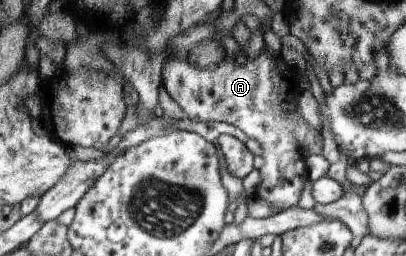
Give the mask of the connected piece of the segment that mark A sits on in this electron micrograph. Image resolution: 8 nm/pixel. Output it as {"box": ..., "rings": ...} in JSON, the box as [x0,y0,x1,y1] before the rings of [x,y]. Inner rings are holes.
{"box":[162,50,310,213],"rings":[[[262,50],[255,60],[238,62],[226,59],[212,70],[196,68],[186,60],[173,56],[162,63],[162,85],[187,118],[196,123],[221,121],[233,124],[245,132],[248,138],[254,138],[260,144],[264,164],[259,169],[260,184],[256,187],[256,198],[266,200],[270,206],[278,208],[278,213],[297,206],[300,193],[310,179],[296,144],[296,108],[288,106],[288,102],[280,98],[284,88],[280,84],[280,72],[284,68],[282,62]]]}

